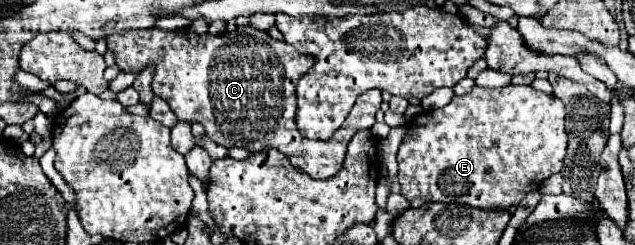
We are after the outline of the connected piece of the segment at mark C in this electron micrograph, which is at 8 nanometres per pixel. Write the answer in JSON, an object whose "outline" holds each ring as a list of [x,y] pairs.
{"outline":[[[250,25],[222,35],[198,35],[192,29],[132,29],[110,35],[106,43],[116,53],[116,63],[124,71],[142,71],[154,65],[154,93],[168,101],[178,119],[202,123],[206,135],[214,143],[244,147],[252,153],[276,147],[294,167],[300,167],[312,179],[328,179],[340,171],[350,139],[356,131],[374,125],[374,117],[382,103],[382,91],[370,89],[356,99],[354,109],[329,140],[306,139],[294,123],[296,85],[314,65],[314,59],[298,53],[286,41],[272,39],[266,31]]]}

